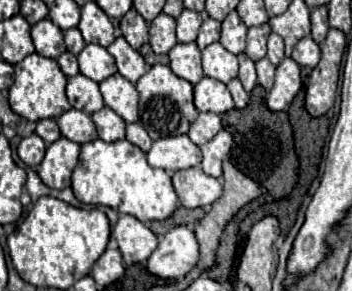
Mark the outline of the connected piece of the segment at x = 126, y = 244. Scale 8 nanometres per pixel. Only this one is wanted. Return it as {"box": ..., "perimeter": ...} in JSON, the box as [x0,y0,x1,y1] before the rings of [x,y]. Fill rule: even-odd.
{"box":[113,215,157,265],"perimeter":[[[133,215],[119,217],[113,229],[113,237],[119,243],[119,251],[127,265],[145,263],[147,257],[157,249],[157,237]]]}

